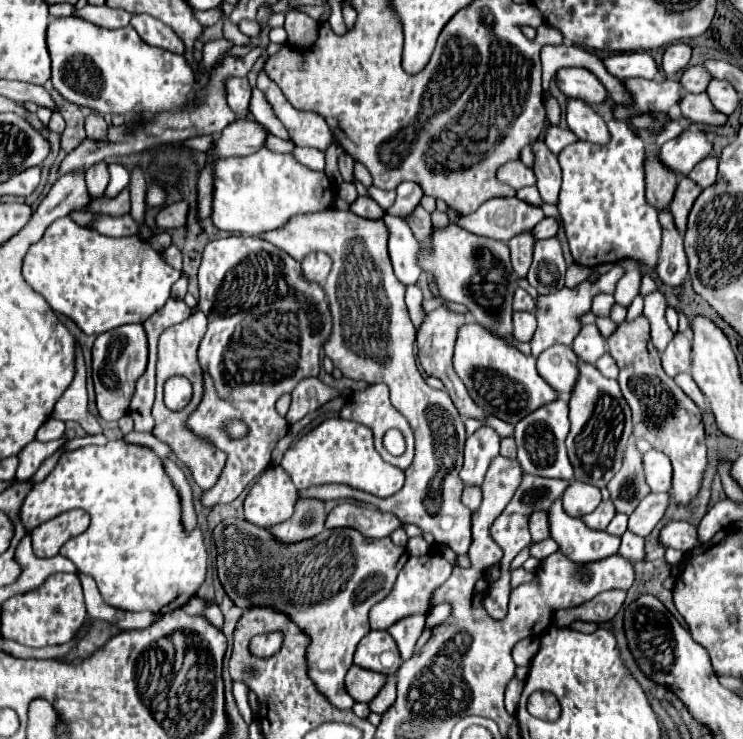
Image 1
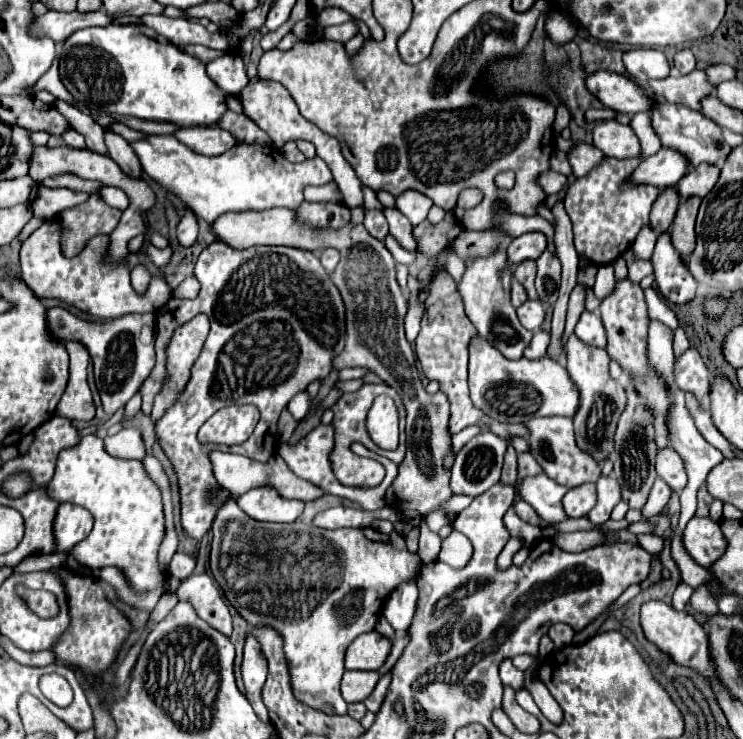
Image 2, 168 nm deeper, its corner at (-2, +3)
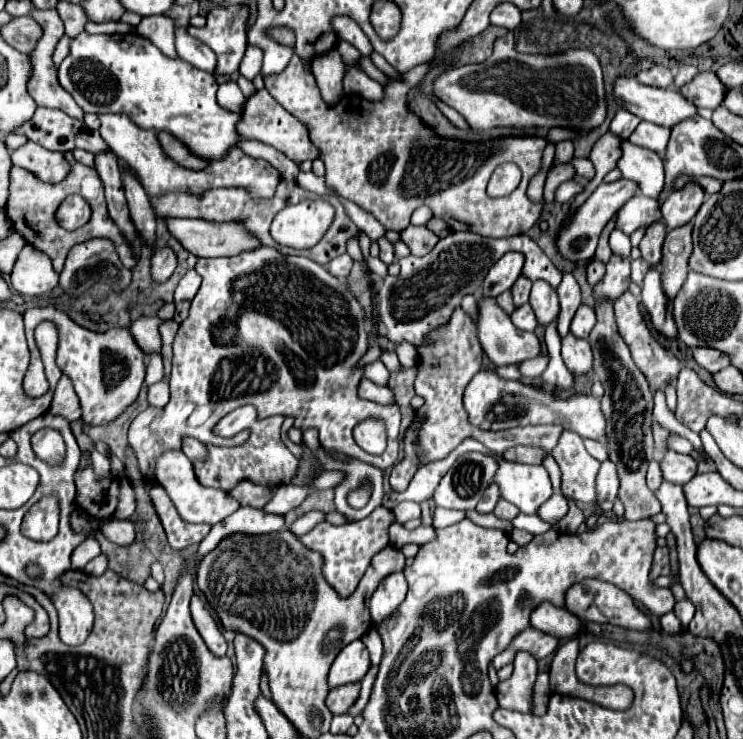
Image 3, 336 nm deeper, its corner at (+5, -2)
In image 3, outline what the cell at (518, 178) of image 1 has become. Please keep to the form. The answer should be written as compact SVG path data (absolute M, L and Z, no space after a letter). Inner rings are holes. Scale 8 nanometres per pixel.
M565 181L559 189L557 189L557 203L565 203L569 199L573 199L575 195L579 195L585 187L581 183L575 183L575 181Z

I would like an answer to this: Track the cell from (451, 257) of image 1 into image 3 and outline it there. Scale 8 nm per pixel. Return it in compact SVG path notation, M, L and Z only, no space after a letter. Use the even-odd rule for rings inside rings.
M479 297L479 315L475 319L475 325L477 325L479 343L481 343L483 351L487 353L487 357L497 367L511 365L511 363L521 363L525 359L541 355L541 341L537 339L537 335L535 333L527 333L527 331L519 331L511 323L511 317L497 305L495 299L483 299L483 297Z

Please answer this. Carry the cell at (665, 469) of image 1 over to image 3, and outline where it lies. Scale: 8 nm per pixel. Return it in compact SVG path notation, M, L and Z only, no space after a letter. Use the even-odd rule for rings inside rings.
M667 451L667 455L661 461L663 479L667 479L671 483L685 485L697 473L697 465L699 465L699 461L691 455L681 455L681 453L675 453L675 451Z

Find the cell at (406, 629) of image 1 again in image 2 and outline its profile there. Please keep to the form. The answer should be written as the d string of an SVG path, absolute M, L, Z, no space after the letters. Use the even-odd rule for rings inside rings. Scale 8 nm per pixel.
M406 580L398 588L394 588L384 602L384 618L390 622L390 626L396 630L396 634L406 634L414 614L416 614L416 604L418 604L418 588L416 580Z

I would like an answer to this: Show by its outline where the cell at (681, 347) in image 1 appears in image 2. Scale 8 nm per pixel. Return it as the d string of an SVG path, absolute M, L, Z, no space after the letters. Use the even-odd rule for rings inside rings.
M688 348L684 354L680 354L674 362L674 380L680 390L690 390L696 394L696 398L702 402L704 408L710 406L708 390L712 374L708 372L704 360L700 358L696 348Z

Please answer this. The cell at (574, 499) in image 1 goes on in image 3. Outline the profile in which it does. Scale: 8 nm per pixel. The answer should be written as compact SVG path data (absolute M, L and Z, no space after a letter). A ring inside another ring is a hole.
M555 493L553 497L549 497L549 501L545 501L541 509L537 509L537 517L547 521L549 525L555 525L557 521L561 521L565 513L567 513L567 501L561 493Z

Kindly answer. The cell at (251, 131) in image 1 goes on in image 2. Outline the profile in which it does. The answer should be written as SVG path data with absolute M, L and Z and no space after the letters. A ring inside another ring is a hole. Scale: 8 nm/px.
M198 126L198 128L180 128L174 134L182 144L186 144L190 150L204 154L204 156L218 156L228 152L228 148L236 146L238 140L234 134L222 128L214 126Z

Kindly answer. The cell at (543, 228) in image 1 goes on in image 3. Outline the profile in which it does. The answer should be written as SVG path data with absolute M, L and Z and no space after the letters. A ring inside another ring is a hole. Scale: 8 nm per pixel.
M507 253L501 257L487 273L481 289L481 297L499 297L503 291L511 289L515 279L521 275L523 269L523 255L521 253Z

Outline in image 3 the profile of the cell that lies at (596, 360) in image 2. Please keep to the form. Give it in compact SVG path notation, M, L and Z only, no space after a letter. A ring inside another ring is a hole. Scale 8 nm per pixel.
M573 333L563 337L561 339L561 355L573 375L583 375L583 373L591 371L593 353L585 339L577 339L577 337L573 337Z

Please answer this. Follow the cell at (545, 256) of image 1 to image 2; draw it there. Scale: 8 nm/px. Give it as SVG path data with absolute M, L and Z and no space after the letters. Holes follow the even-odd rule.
M544 250L540 258L536 260L538 274L536 274L536 290L540 300L554 304L560 290L560 260L558 256L552 256L552 252Z

